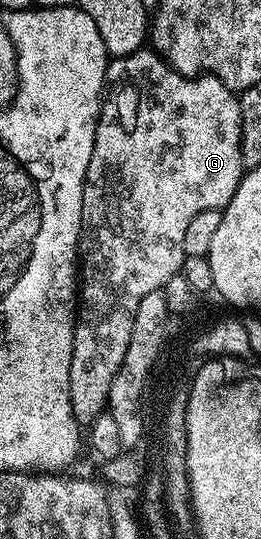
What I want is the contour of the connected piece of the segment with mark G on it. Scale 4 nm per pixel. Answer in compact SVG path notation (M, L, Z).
M153 49L133 51L130 55L119 55L109 60L106 69L106 86L102 95L102 110L98 113L98 124L94 130L92 157L86 166L86 185L82 188L82 234L80 236L80 302L76 307L74 320L74 344L72 361L68 373L68 389L72 401L74 419L80 425L89 425L107 410L110 390L116 373L122 367L132 341L132 329L136 309L148 293L160 291L174 275L179 274L184 253L184 229L192 222L196 213L208 209L224 209L232 201L236 189L242 183L244 164L242 161L242 104L235 92L228 90L215 75L191 77L174 71Z

